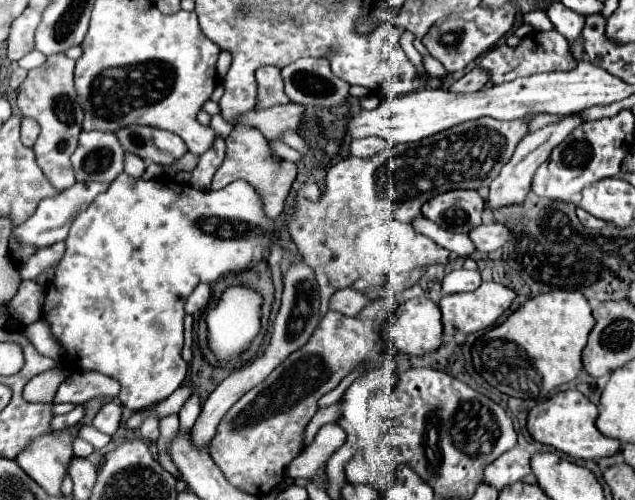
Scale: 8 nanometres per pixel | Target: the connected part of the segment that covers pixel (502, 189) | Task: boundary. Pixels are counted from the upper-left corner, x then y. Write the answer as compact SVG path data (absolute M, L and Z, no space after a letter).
M568 115L568 117L564 117L558 125L548 125L548 127L544 127L544 129L538 129L538 131L528 133L528 135L522 139L520 147L516 147L512 159L502 167L500 175L492 181L492 185L490 185L490 195L488 195L488 207L490 207L490 209L502 209L502 207L508 207L508 205L522 203L524 197L528 195L528 191L532 189L532 177L534 177L536 169L550 157L552 149L554 149L556 145L560 145L560 143L566 139L566 135L568 135L574 127L578 127L580 123L582 123L582 121L580 121L578 117Z

